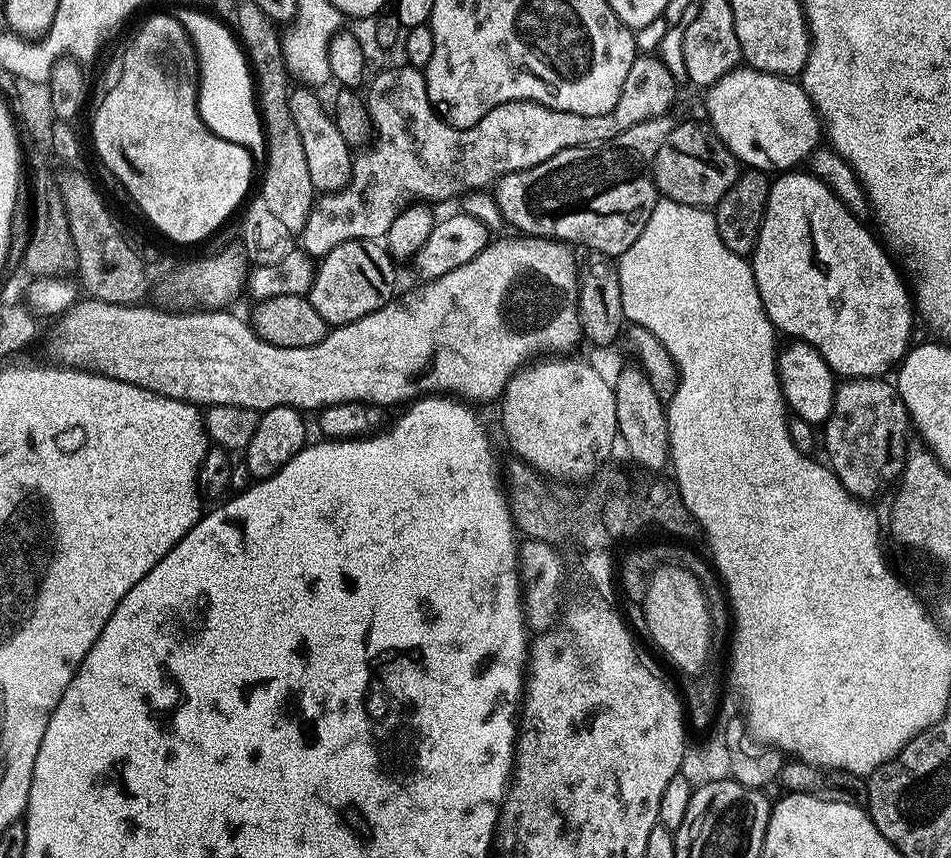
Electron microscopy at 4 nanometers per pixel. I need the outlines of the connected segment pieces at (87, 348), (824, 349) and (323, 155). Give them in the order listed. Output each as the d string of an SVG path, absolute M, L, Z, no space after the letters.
M513 235L513 240L493 239L483 248L466 266L458 266L450 270L450 274L442 274L436 280L421 283L417 292L408 292L404 297L393 299L386 307L374 310L374 314L366 314L361 320L352 324L341 324L333 327L322 342L305 348L283 348L266 342L252 328L247 319L239 320L231 316L228 310L188 310L177 314L172 310L158 312L154 308L140 308L130 304L111 304L91 298L81 299L72 305L63 316L55 321L52 328L52 337L48 344L56 355L55 363L65 368L74 368L81 372L94 372L98 376L109 376L111 380L121 380L139 388L150 390L159 396L169 396L175 400L184 400L187 404L197 406L211 406L225 404L226 406L242 406L253 408L255 412L267 412L270 408L286 406L287 408L316 408L323 410L330 404L400 404L412 402L421 394L447 394L452 398L459 398L464 402L472 400L496 400L503 397L508 383L525 366L531 365L535 356L540 358L556 358L561 354L568 354L572 347L582 340L582 325L580 322L580 281L581 273L576 273L576 256L567 243L555 238L543 236Z
M788 170L777 175L771 181L768 189L768 205L764 211L764 221L760 227L760 237L756 243L756 250L750 257L752 273L758 286L758 294L762 298L762 306L766 314L771 318L777 333L784 332L788 338L795 338L797 341L814 346L818 354L831 366L833 373L840 378L855 378L857 376L883 377L884 372L891 373L903 361L909 351L910 343L908 339L912 336L912 316L914 320L914 300L910 295L909 285L905 277L896 273L896 268L892 265L893 257L886 251L885 245L871 231L864 229L864 224L857 213L852 212L846 205L825 186L817 176L809 174L807 171Z
M296 86L288 93L290 98L290 114L298 126L298 134L302 134L302 142L306 150L306 166L310 166L310 182L313 189L320 194L341 192L347 188L352 179L353 149L342 138L335 119L324 113L320 100L313 89L308 86Z

